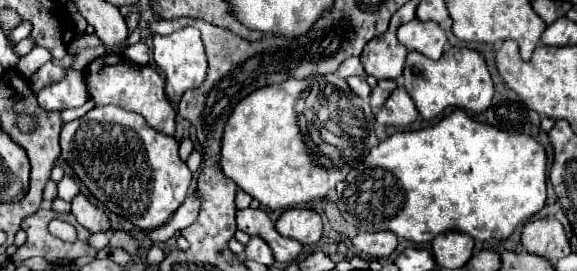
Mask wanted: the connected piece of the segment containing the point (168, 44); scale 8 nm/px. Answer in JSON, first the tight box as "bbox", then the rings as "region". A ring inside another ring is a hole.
{"bbox":[153,27,207,103],"region":[[[185,27],[171,35],[155,35],[153,37],[153,59],[165,71],[165,95],[173,103],[179,103],[181,95],[187,89],[199,87],[207,73],[207,57],[203,51],[201,33],[195,27]]]}

